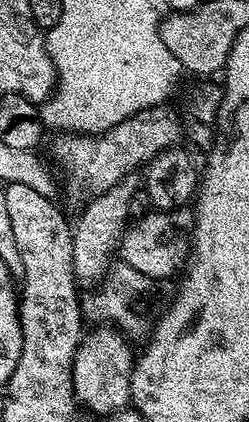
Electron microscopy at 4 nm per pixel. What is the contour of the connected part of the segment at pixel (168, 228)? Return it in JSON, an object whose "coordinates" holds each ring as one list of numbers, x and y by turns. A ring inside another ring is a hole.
{"coordinates":[[189,208,173,213,150,212,126,225,119,243,120,261,156,280,180,275,191,254,191,238,186,231,193,225,193,215,194,211],[181,230,185,230,185,234]]}

